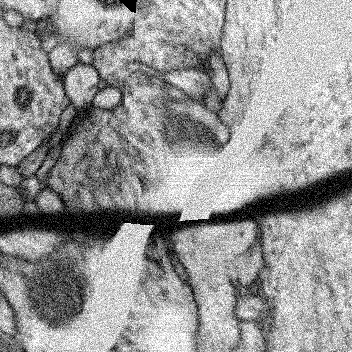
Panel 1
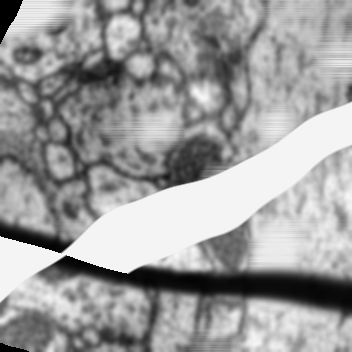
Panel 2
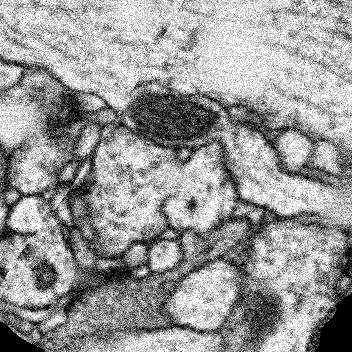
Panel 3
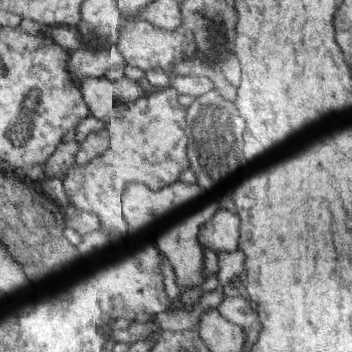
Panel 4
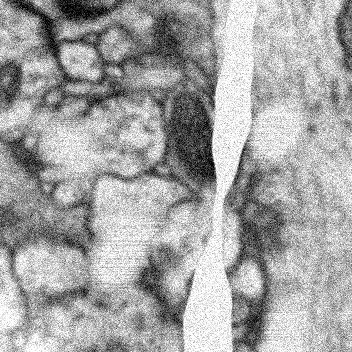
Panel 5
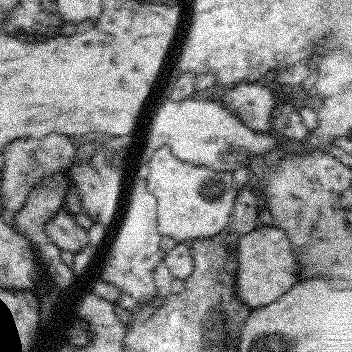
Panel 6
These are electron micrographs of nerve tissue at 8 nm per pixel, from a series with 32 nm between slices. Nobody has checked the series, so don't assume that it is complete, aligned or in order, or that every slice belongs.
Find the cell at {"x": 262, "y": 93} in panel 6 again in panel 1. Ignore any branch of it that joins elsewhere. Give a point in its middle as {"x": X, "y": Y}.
{"x": 242, "y": 235}

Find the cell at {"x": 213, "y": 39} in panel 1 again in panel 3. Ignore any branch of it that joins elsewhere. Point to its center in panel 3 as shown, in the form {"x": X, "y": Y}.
{"x": 39, "y": 102}

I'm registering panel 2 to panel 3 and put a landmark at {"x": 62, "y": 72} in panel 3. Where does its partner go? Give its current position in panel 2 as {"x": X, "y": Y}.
{"x": 261, "y": 39}

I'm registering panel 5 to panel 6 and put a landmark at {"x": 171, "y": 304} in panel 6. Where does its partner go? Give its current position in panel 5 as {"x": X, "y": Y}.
{"x": 29, "y": 178}

